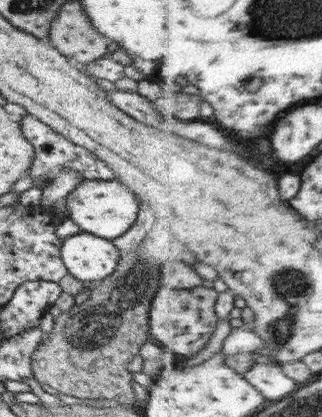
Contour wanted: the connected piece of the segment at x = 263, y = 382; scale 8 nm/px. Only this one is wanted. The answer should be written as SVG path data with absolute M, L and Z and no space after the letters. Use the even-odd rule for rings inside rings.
M277 362L257 363L244 376L271 401L283 401L300 388L300 382L289 377L283 366Z

